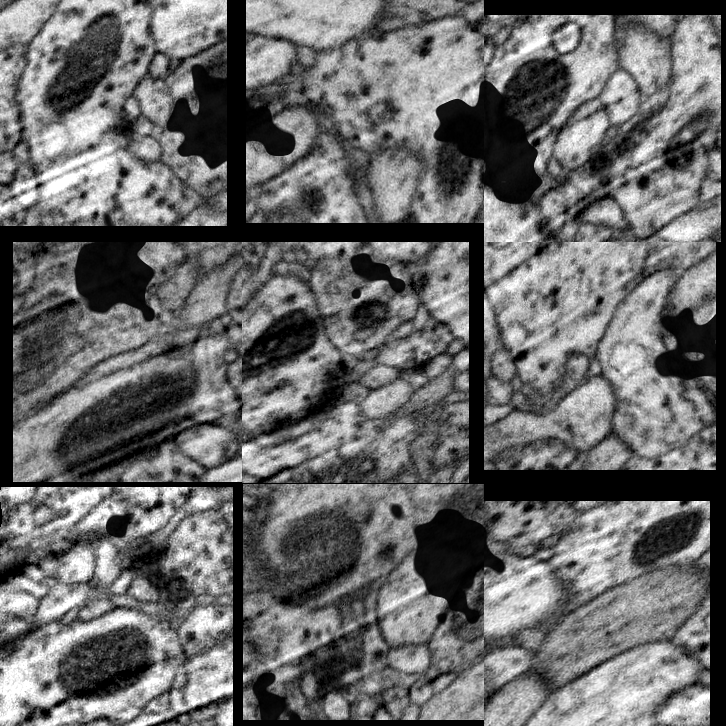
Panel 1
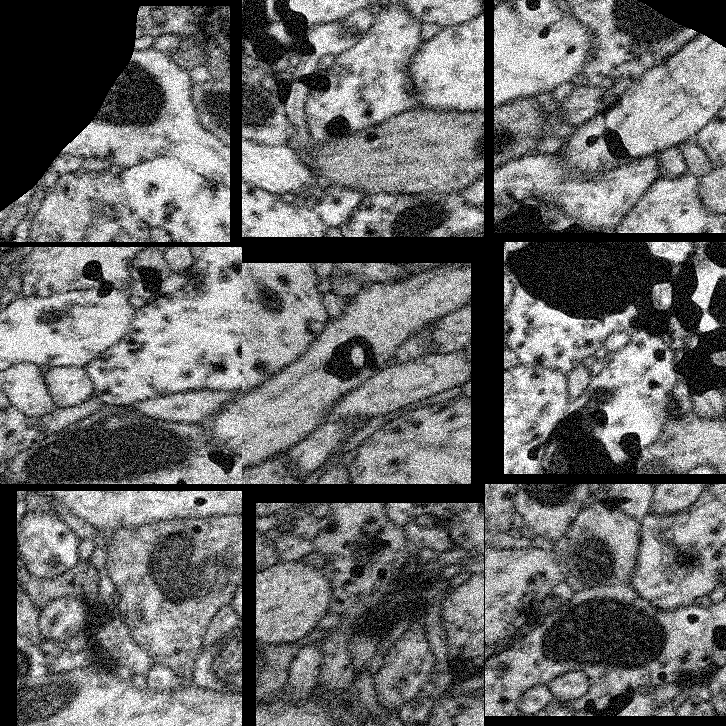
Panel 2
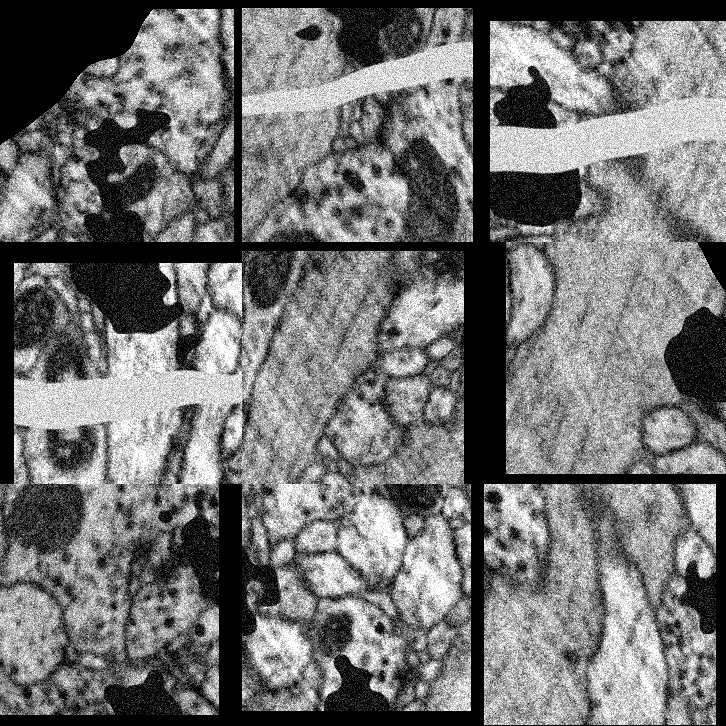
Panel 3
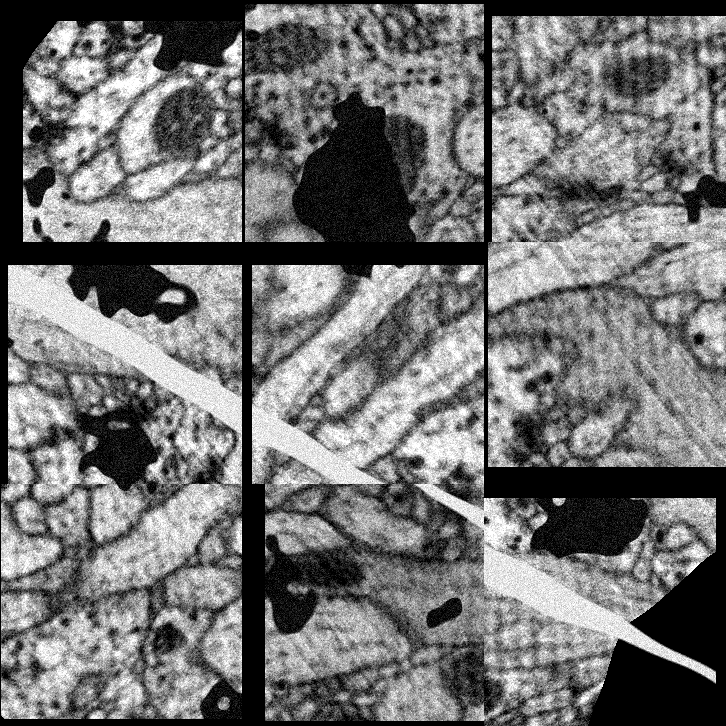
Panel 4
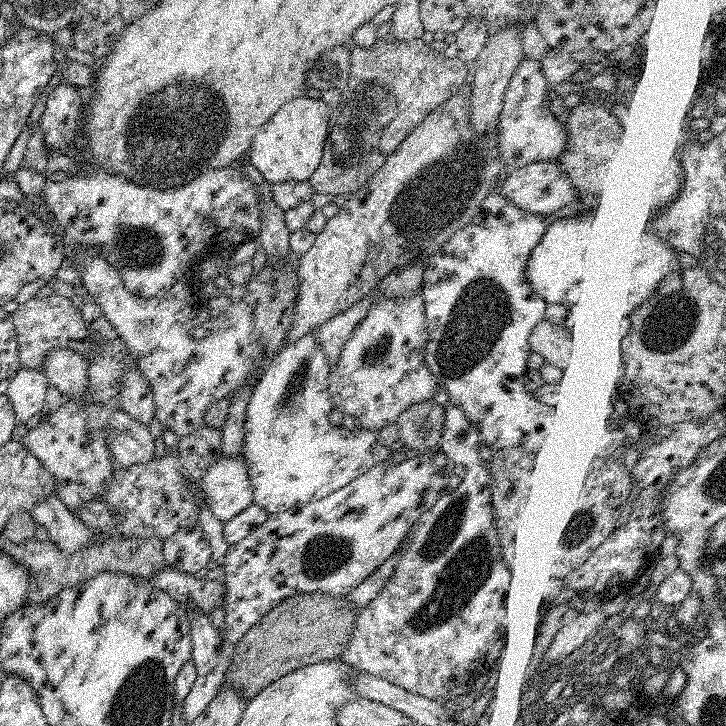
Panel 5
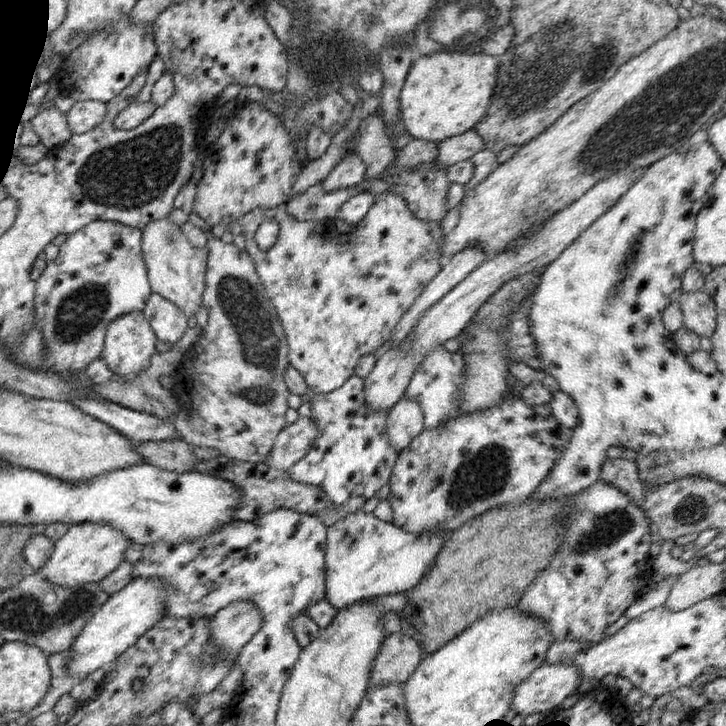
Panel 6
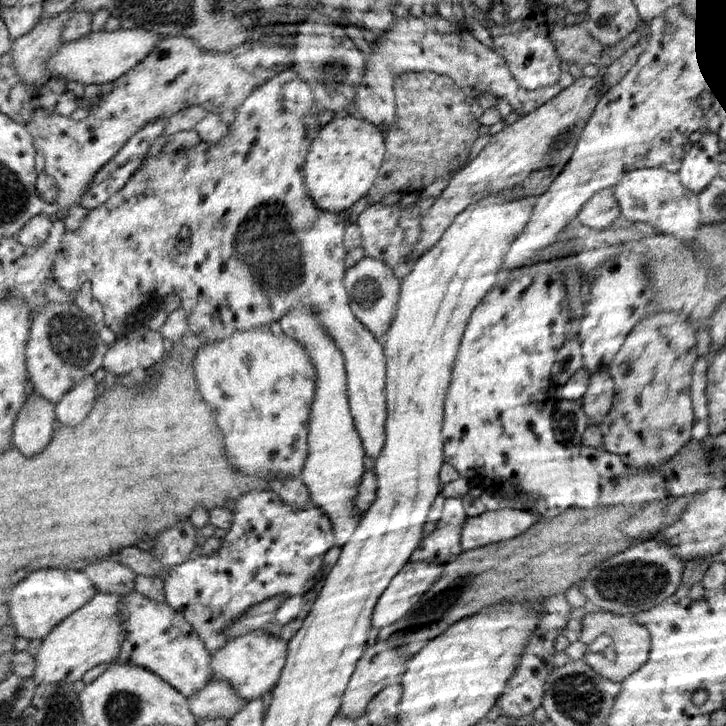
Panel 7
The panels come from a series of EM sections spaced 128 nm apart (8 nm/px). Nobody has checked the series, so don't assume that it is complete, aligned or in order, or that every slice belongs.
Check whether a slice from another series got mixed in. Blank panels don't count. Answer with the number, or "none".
none

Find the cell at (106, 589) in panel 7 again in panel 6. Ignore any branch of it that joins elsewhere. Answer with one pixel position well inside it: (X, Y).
(175, 457)

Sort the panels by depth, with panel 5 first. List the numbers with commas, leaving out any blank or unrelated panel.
5, 1, 6, 2, 7, 4, 3

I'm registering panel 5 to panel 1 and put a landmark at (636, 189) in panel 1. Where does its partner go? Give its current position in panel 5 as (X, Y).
(60, 472)

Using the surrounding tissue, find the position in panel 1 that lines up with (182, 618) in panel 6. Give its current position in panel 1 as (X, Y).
(361, 138)

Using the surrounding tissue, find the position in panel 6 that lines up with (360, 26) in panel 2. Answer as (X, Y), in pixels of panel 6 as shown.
(622, 627)

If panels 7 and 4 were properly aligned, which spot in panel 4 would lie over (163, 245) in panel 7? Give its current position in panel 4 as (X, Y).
(311, 80)

